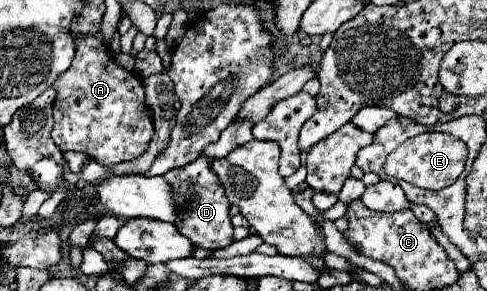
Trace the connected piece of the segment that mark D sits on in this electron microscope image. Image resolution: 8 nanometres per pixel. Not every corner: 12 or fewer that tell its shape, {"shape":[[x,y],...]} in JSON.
{"shape":[[207,157],[171,169],[179,221],[195,247],[233,243],[229,201]]}

